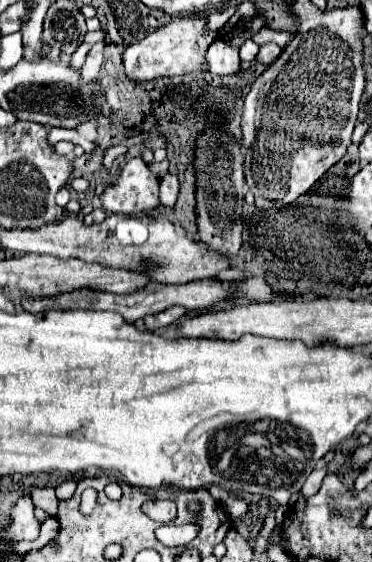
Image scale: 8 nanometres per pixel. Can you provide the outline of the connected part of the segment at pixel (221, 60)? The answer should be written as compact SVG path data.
M217 39L205 55L205 65L209 73L215 75L227 75L227 73L235 73L241 67L239 61L239 53L235 47L229 47L223 39Z

